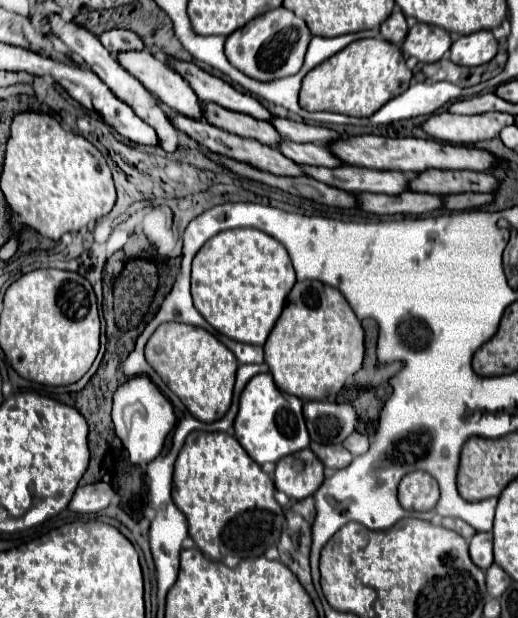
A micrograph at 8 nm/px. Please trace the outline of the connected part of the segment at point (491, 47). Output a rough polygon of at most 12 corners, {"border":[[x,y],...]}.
{"border":[[489,30],[455,40],[449,54],[459,66],[491,62],[499,44]]}

